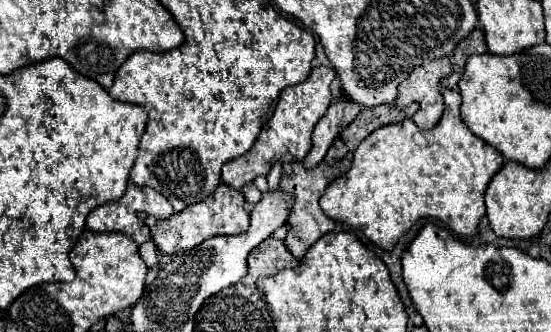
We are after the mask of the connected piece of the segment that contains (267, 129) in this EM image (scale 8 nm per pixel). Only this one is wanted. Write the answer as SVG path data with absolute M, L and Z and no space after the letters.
M316 66L316 68L312 68L308 80L284 88L280 92L280 100L276 104L272 118L264 124L254 146L246 154L242 154L222 166L222 182L240 190L246 182L252 182L256 176L260 176L260 174L266 176L272 170L274 162L278 162L280 156L284 156L288 152L296 160L304 160L312 148L312 130L314 130L316 122L324 116L324 112L332 100L330 82L334 80L334 76L336 76L336 72L332 68Z

